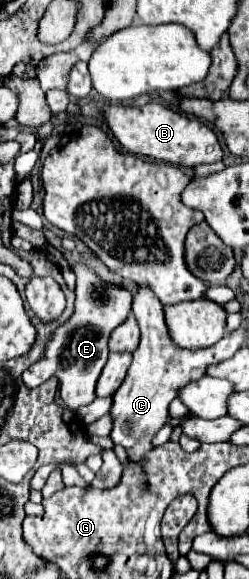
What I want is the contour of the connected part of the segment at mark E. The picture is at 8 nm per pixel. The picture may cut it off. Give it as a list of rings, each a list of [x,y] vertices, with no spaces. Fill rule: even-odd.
[[[83,264],[75,266],[77,286],[75,286],[75,312],[73,316],[55,330],[51,342],[47,344],[45,358],[33,366],[29,366],[23,374],[23,382],[31,388],[41,386],[51,374],[59,378],[59,394],[69,410],[79,410],[81,406],[91,404],[95,398],[95,382],[107,362],[107,340],[111,330],[125,322],[131,310],[131,294],[129,290],[103,282],[95,276],[95,272]]]

